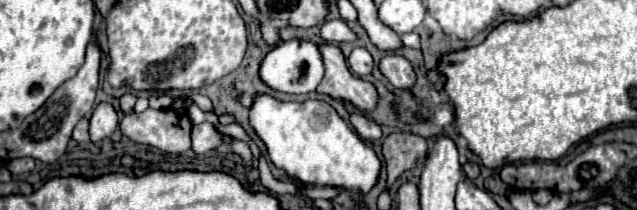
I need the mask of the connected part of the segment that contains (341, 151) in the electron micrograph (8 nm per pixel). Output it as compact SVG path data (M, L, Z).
M260 95L250 109L250 123L266 143L270 161L300 183L368 193L380 177L382 161L376 151L368 147L326 101L306 99L304 103L298 103Z

